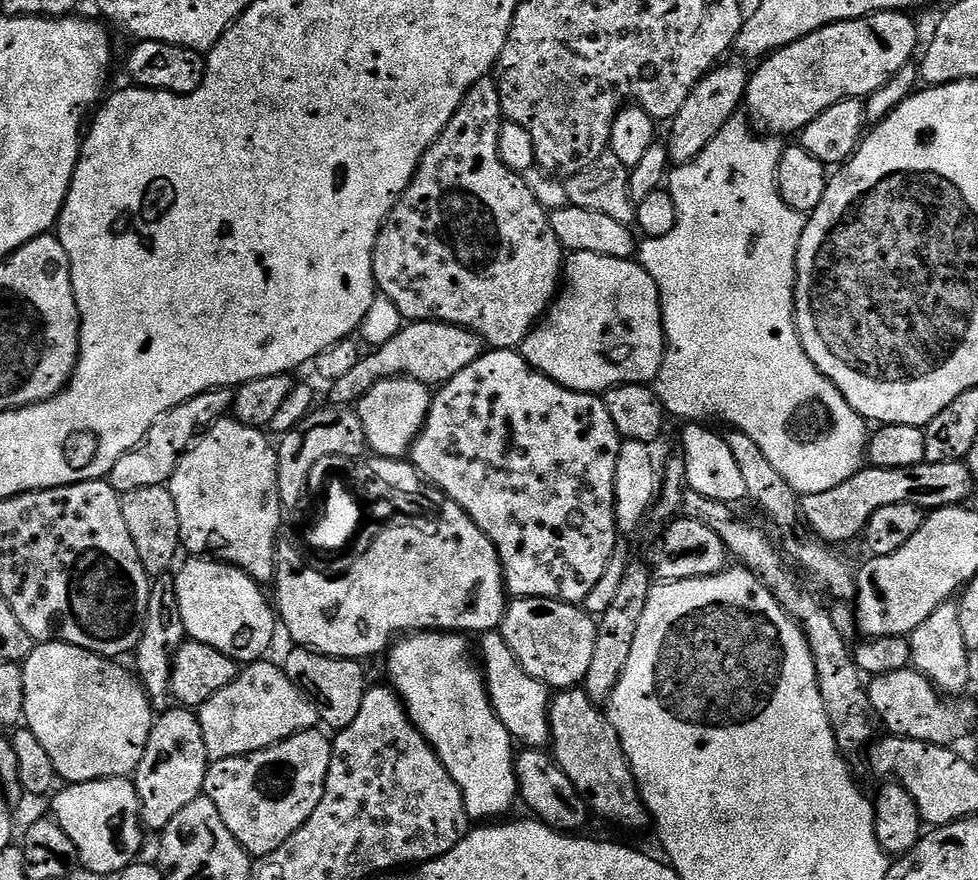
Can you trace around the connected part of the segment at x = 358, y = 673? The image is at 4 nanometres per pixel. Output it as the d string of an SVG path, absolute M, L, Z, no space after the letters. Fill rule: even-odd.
M299 646L291 649L285 660L282 660L284 673L294 682L298 691L312 703L316 713L320 715L320 724L329 724L332 730L350 726L358 709L362 707L362 698L366 691L364 684L365 665L359 660L343 660L337 656L323 656L321 652L313 652L310 648Z

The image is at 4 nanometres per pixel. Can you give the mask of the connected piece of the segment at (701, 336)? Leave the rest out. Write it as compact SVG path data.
M737 114L718 130L714 142L698 154L688 164L673 167L666 177L666 190L674 198L674 210L676 211L676 225L670 234L653 240L645 239L642 244L642 255L638 262L654 278L654 282L660 291L660 309L664 315L664 361L658 370L654 381L656 396L662 402L665 413L669 417L684 416L688 408L716 408L716 412L735 431L754 438L762 454L770 461L770 466L790 482L790 486L798 494L810 492L825 492L834 490L834 486L842 486L850 477L856 475L861 468L865 467L868 456L870 439L870 424L864 417L859 416L846 398L837 390L832 382L820 373L818 366L810 362L806 350L802 350L802 342L798 338L796 329L796 255L798 246L802 242L805 213L794 210L782 202L782 194L778 190L776 171L778 162L782 158L786 147L783 139L771 134L757 134L749 117Z

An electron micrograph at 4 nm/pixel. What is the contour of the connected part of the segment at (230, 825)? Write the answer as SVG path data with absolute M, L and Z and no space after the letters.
M320 730L299 732L261 752L209 763L203 795L214 802L214 806L218 806L218 814L222 814L226 830L234 834L234 838L248 851L249 856L268 856L278 850L278 846L282 846L290 834L297 832L310 818L310 814L314 814L318 802L322 802L331 757L332 740L329 737L324 737Z

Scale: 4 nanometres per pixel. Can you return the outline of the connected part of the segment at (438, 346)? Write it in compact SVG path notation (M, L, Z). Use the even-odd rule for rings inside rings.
M417 320L403 325L400 332L391 338L390 342L380 348L372 348L367 354L361 355L358 366L354 370L349 370L342 378L338 378L331 385L332 400L331 403L336 406L355 406L378 382L383 380L395 380L397 378L407 378L426 384L429 386L443 386L454 378L454 374L462 374L470 362L474 362L485 351L486 345L480 337L476 336L468 328L459 328L456 324L443 324L437 320Z

